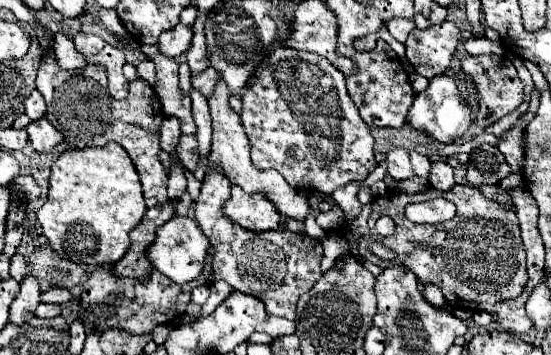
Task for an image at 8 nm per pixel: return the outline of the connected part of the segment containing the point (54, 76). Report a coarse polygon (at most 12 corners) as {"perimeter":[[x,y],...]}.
{"perimeter":[[53,49],[37,91],[75,149],[119,143],[147,207],[165,205],[163,109],[147,81],[123,101],[103,67],[61,71]]}

